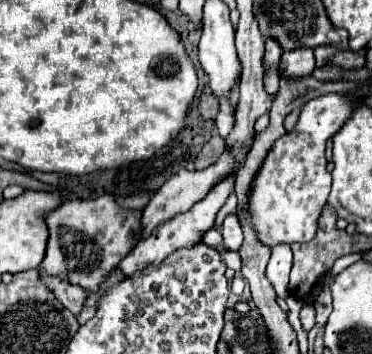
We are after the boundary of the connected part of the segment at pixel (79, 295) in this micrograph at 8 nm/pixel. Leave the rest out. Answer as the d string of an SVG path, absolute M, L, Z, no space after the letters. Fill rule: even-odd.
M44 273L44 283L56 293L56 297L60 297L60 303L64 307L68 307L74 315L78 315L84 307L86 301L86 291L78 289L76 285L70 285L66 281L60 281L58 277L50 277Z

